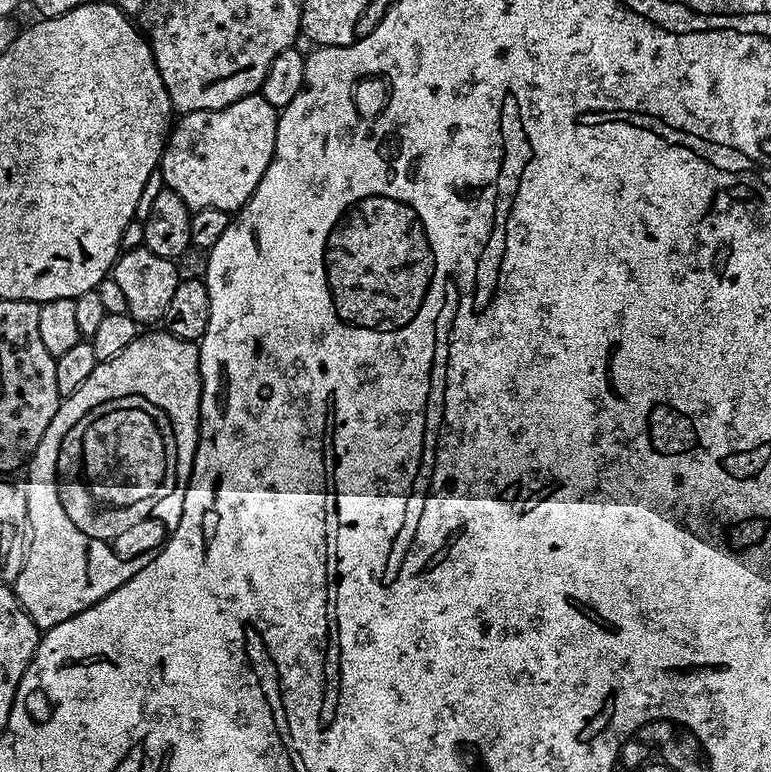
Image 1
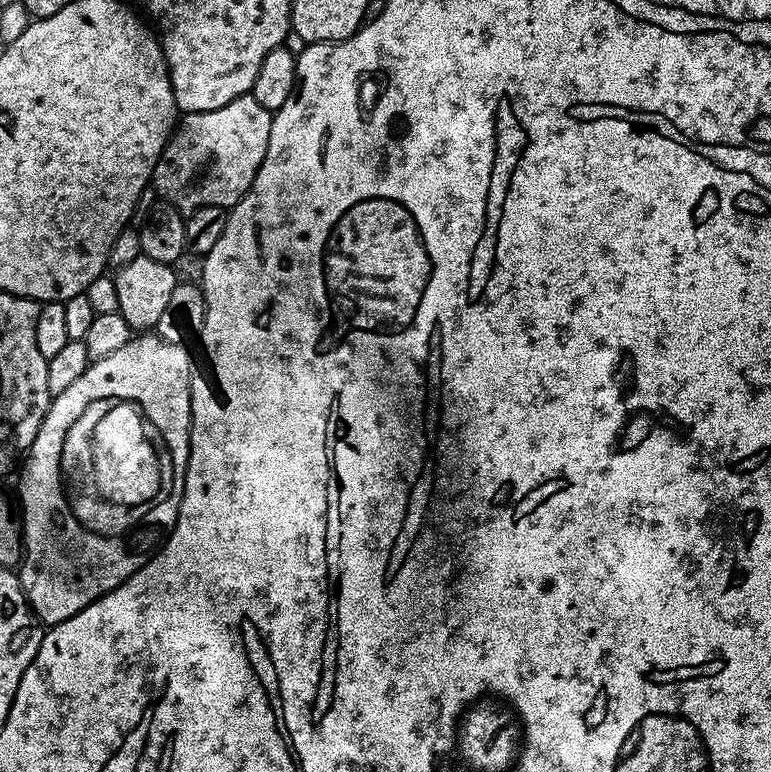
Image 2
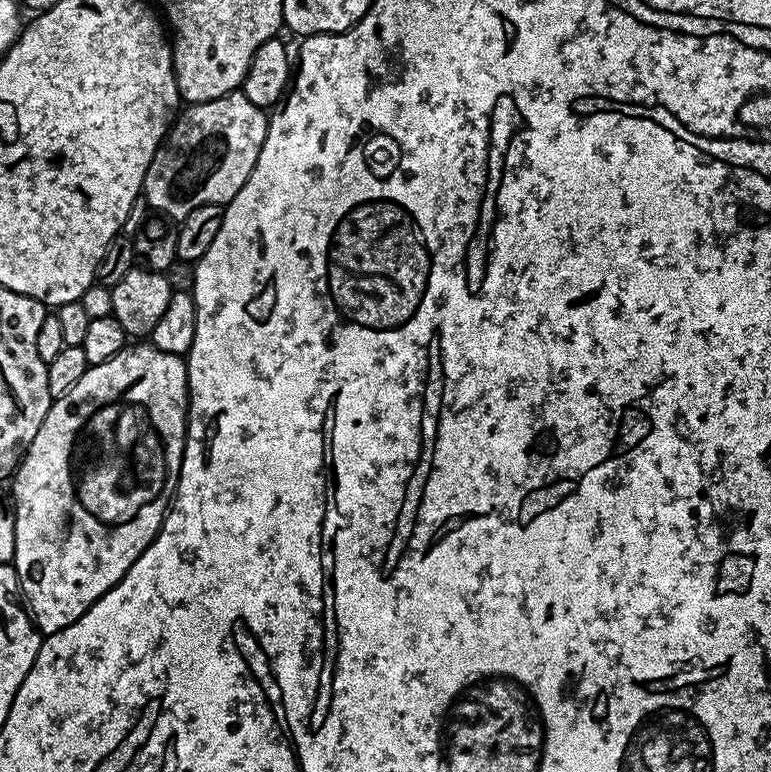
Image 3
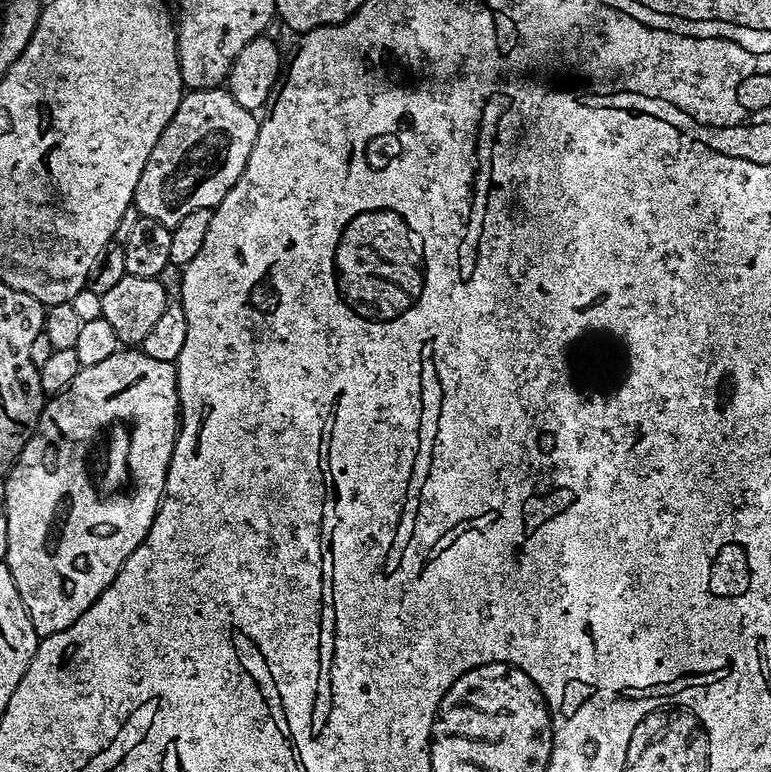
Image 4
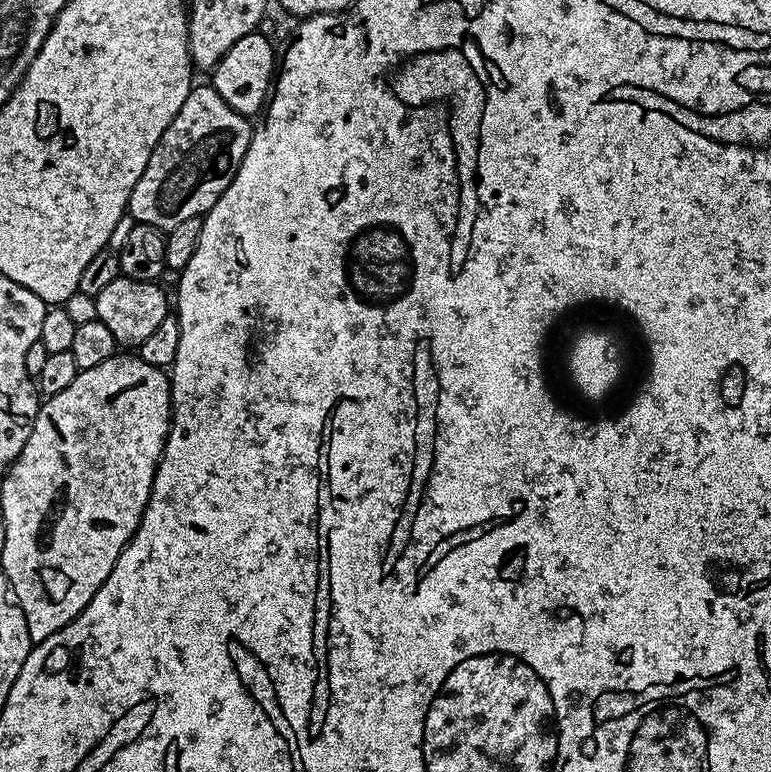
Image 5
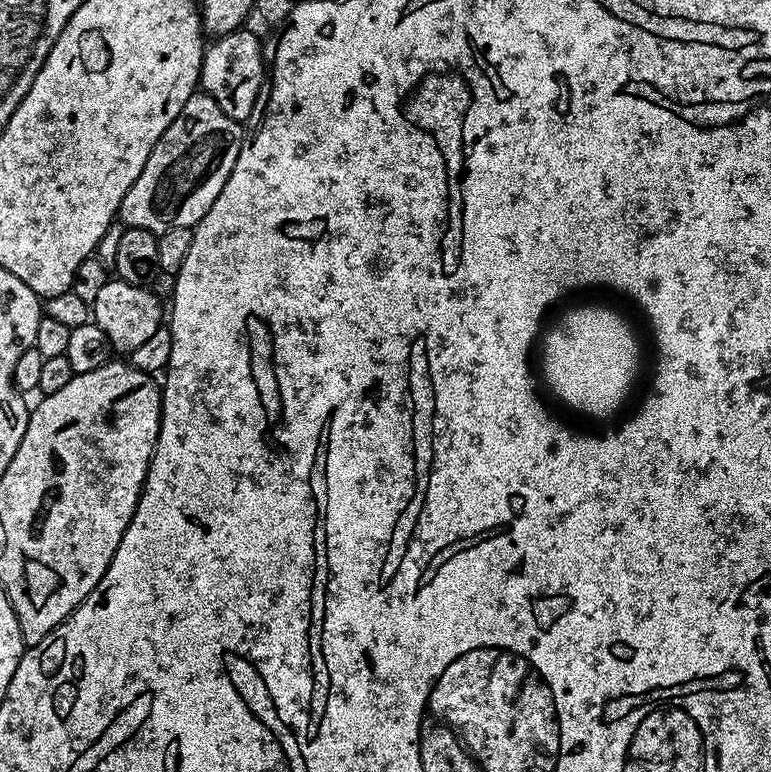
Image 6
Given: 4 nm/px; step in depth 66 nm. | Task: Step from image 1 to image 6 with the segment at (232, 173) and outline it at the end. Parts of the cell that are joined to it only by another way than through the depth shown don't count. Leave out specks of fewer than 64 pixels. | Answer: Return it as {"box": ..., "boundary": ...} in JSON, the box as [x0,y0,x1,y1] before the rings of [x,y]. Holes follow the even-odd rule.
{"box":[118,90,246,234],"boundary":[[[203,90],[197,91],[182,106],[178,118],[170,122],[166,134],[158,138],[154,150],[150,150],[150,158],[146,158],[146,166],[142,166],[142,174],[134,178],[134,186],[126,190],[126,198],[122,198],[118,220],[130,228],[150,230],[157,234],[171,228],[195,229],[200,220],[214,206],[214,198],[222,194],[222,186],[226,186],[226,178],[234,170],[234,162],[238,162],[240,148],[244,145],[246,133],[243,132],[241,121],[226,118],[218,102],[210,98]]]}

